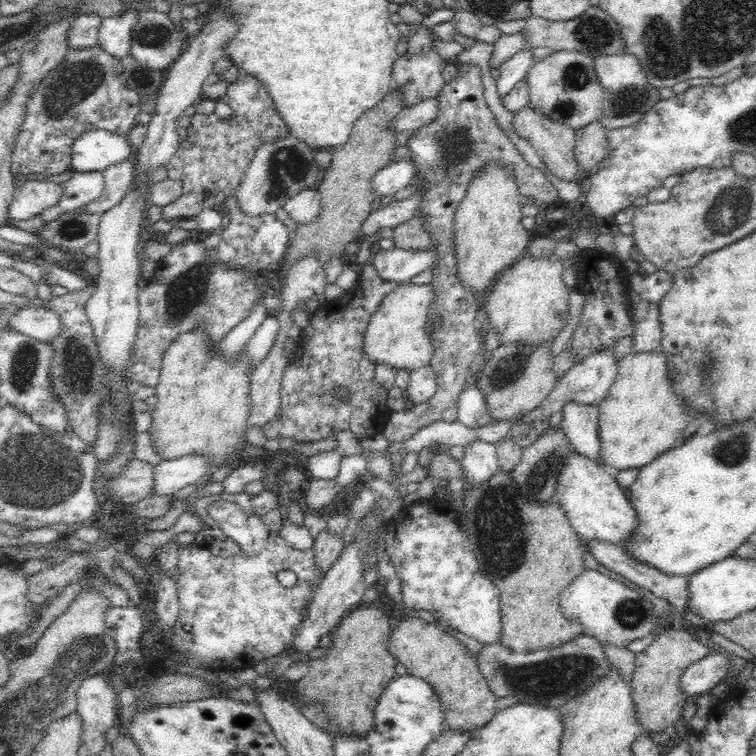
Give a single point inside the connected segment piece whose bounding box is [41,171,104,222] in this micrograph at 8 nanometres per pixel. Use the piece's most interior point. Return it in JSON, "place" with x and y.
{"place":[83,187]}

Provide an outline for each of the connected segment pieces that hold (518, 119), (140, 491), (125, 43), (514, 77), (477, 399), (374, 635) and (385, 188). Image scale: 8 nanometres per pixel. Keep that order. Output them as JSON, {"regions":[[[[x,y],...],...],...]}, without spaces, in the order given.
{"regions":[[[[530,106],[516,112],[514,115],[514,129],[518,136],[528,142],[536,149],[539,158],[544,162],[545,168],[554,176],[567,183],[575,183],[578,180],[578,172],[582,171],[575,157],[575,129],[558,124],[536,113]]],[[[133,458],[122,472],[106,484],[108,498],[121,504],[134,505],[153,494],[153,464]]],[[[130,8],[102,19],[98,45],[108,54],[122,59],[131,53],[132,29],[142,10]]],[[[530,47],[524,48],[521,52],[514,54],[506,64],[502,64],[498,68],[500,78],[498,78],[496,85],[498,85],[498,94],[501,98],[506,96],[510,90],[516,87],[518,82],[527,76],[528,70],[534,62],[534,54],[530,49]]],[[[477,383],[467,384],[459,394],[457,420],[472,428],[478,428],[493,420],[484,393]]],[[[360,604],[344,614],[334,630],[330,633],[332,646],[325,655],[316,660],[308,660],[310,670],[304,678],[297,681],[293,700],[301,705],[301,702],[321,702],[327,714],[327,728],[341,730],[341,734],[357,734],[362,736],[368,728],[372,728],[374,710],[378,705],[378,698],[388,683],[394,678],[396,666],[399,664],[396,658],[388,651],[388,639],[392,628],[389,616],[384,610],[370,604]]],[[[411,160],[392,161],[374,176],[372,187],[377,196],[393,195],[399,189],[409,187],[410,181],[417,172]]]]}

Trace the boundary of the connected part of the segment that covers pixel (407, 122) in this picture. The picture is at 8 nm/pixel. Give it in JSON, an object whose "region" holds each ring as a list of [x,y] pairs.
{"region":[[[440,96],[433,97],[413,106],[406,106],[404,110],[392,120],[391,130],[402,132],[402,130],[416,130],[422,126],[428,126],[438,118],[440,108]]]}

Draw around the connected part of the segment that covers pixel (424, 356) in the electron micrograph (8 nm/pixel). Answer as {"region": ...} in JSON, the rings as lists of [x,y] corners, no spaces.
{"region":[[[406,282],[399,284],[396,290],[390,291],[372,315],[372,322],[365,334],[363,349],[366,360],[375,360],[378,365],[384,362],[396,370],[409,371],[429,364],[434,354],[434,345],[428,331],[428,315],[430,315],[434,299],[435,290],[431,283]]]}

